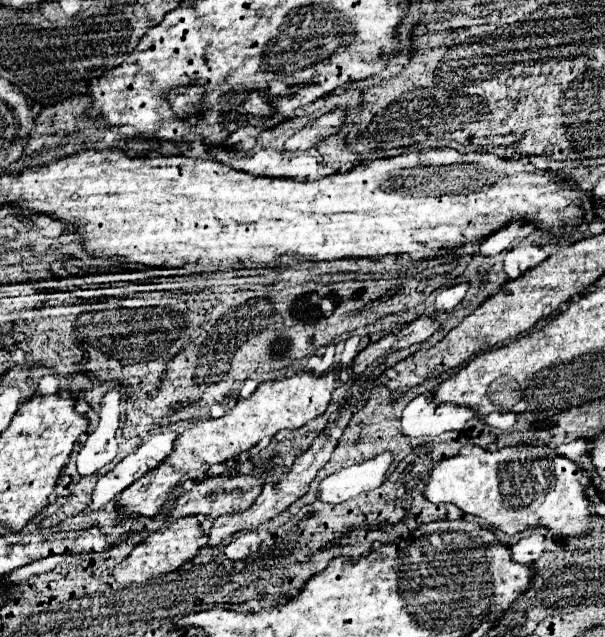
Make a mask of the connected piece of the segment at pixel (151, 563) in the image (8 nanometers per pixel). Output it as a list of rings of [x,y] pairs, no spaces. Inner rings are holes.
[[[186,516],[186,518],[178,518],[174,520],[166,530],[158,530],[154,534],[150,534],[142,544],[138,544],[130,556],[120,562],[114,568],[114,578],[116,582],[130,586],[130,584],[146,584],[162,574],[174,572],[178,570],[184,562],[192,560],[198,554],[198,542],[202,538],[202,530],[200,530],[200,522],[196,520],[196,516]]]

